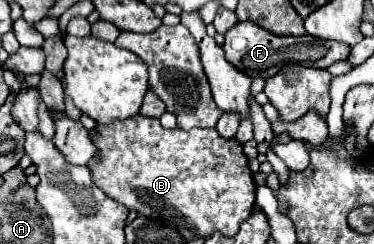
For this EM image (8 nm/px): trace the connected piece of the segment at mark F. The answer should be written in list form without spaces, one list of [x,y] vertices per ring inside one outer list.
[[[239,22],[231,32],[225,34],[225,58],[241,72],[245,72],[251,78],[271,78],[275,76],[283,64],[303,64],[303,66],[315,66],[315,68],[329,68],[333,62],[347,60],[351,54],[351,46],[343,42],[327,42],[319,40],[315,36],[303,34],[303,36],[277,36],[267,32],[265,28],[251,24],[251,22]]]

